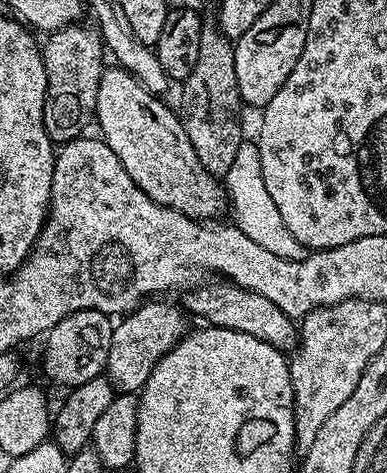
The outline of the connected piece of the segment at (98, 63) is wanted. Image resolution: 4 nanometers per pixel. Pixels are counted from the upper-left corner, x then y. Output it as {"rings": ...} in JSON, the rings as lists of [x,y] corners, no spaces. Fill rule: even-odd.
{"rings":[[[75,23],[55,29],[41,46],[46,68],[44,127],[50,140],[55,143],[75,141],[77,137],[83,136],[96,117],[96,95],[100,91],[104,68],[104,46],[97,28],[87,25]]]}

